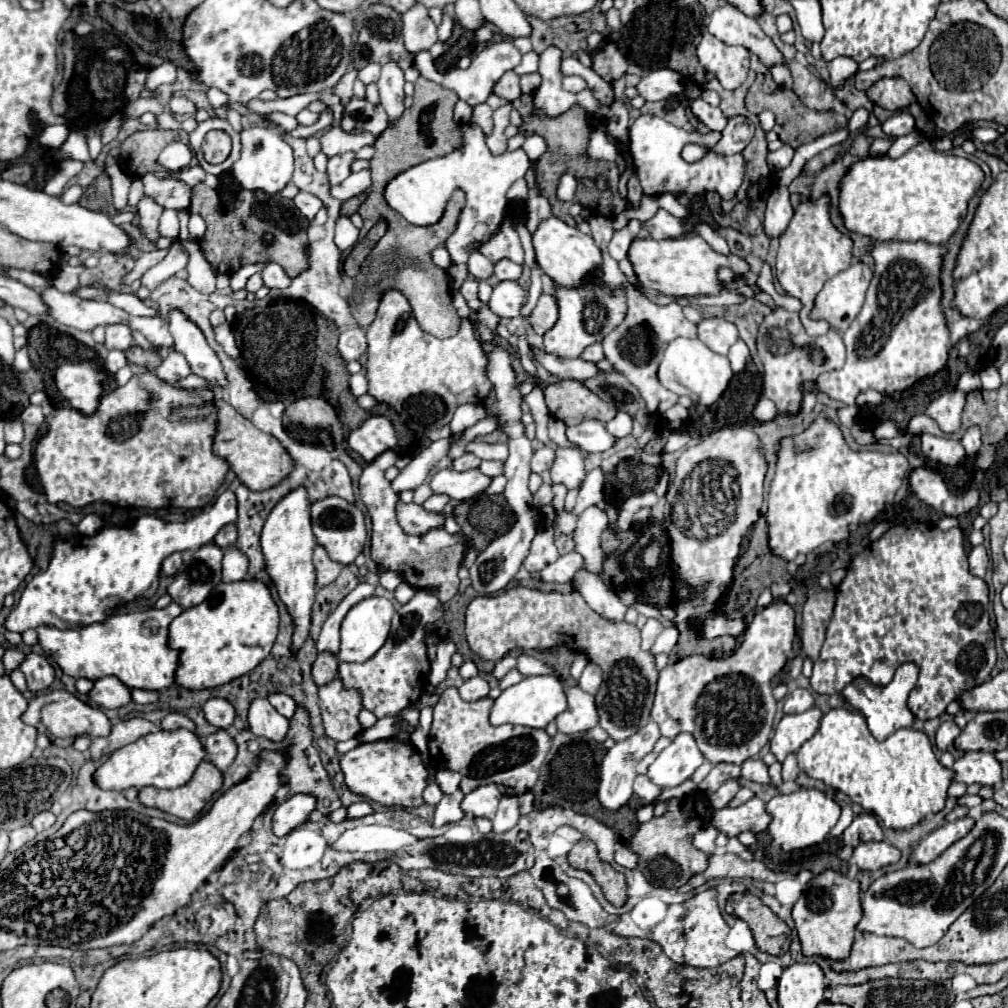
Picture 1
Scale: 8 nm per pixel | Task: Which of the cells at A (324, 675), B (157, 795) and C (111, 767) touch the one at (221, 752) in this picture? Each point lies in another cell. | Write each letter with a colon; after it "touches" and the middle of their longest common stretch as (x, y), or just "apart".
A: apart
B: touches (214, 765)
C: touches (202, 750)

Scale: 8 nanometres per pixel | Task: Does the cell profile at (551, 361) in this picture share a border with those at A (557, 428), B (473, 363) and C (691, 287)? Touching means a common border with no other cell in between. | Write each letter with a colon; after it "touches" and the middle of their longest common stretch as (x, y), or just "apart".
A: apart
B: apart
C: apart

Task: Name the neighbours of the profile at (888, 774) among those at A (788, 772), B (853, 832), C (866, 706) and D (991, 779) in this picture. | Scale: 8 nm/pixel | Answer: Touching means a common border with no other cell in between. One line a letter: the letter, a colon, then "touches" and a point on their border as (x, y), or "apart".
A: touches (797, 763)
B: touches (876, 817)
C: touches (871, 732)
D: touches (954, 774)

